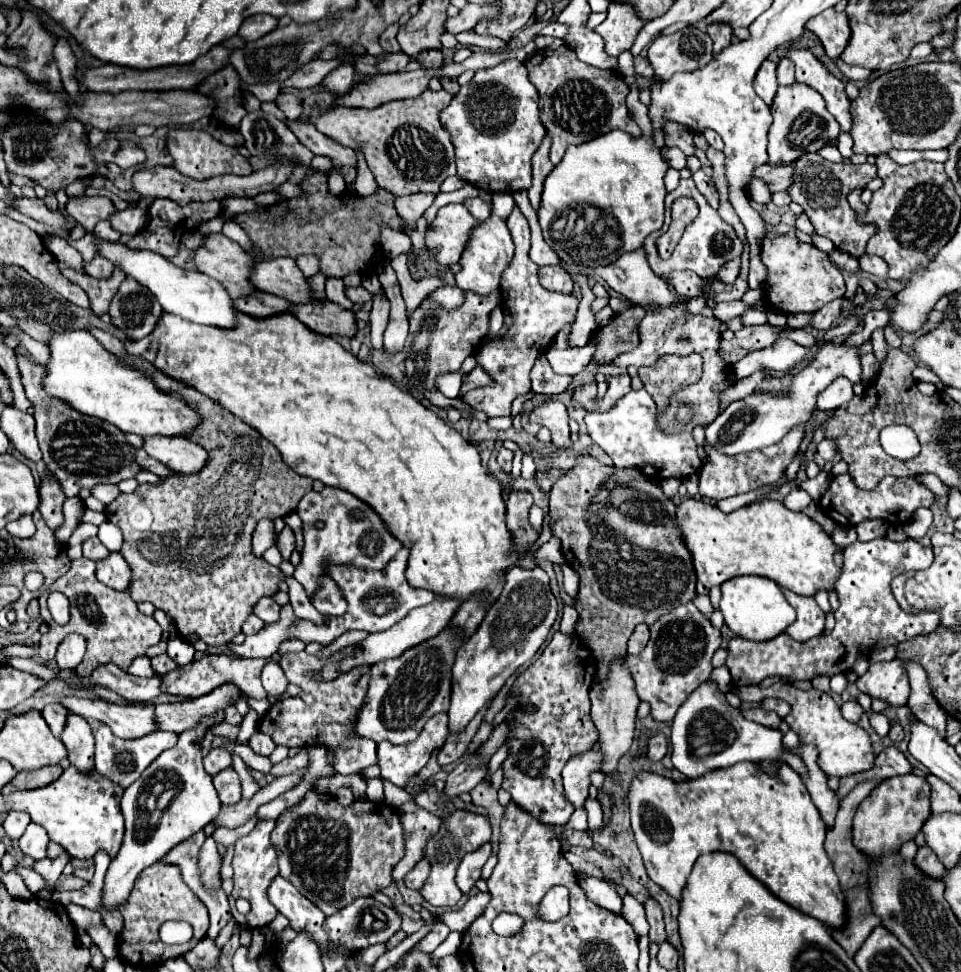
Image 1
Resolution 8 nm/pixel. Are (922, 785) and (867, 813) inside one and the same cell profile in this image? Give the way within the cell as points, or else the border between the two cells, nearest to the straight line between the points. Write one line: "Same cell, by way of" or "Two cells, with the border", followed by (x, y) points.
Same cell, by way of (886, 822)

